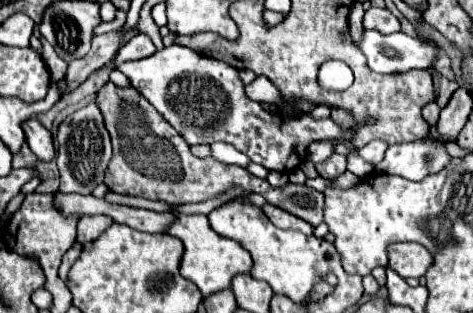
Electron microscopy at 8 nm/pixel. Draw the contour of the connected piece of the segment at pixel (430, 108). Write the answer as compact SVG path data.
M429 103L425 109L423 109L423 119L431 125L431 127L435 127L437 125L437 121L439 121L439 105L437 103Z

